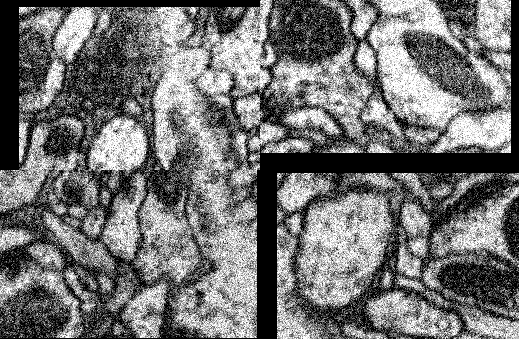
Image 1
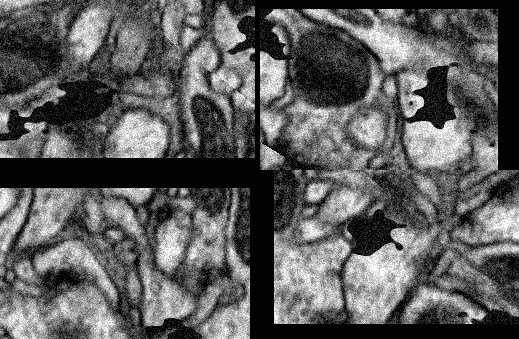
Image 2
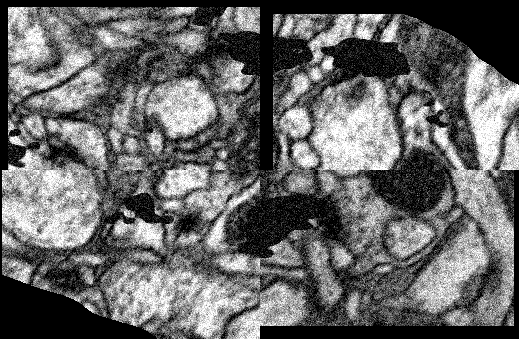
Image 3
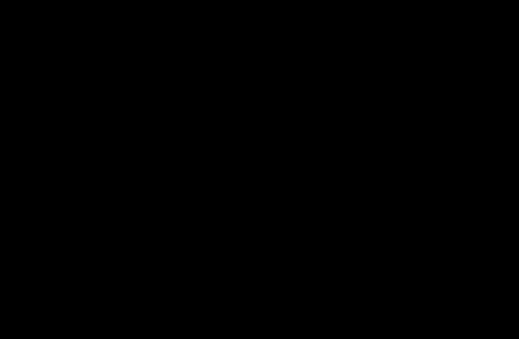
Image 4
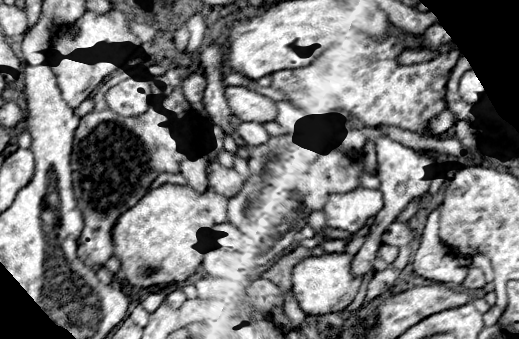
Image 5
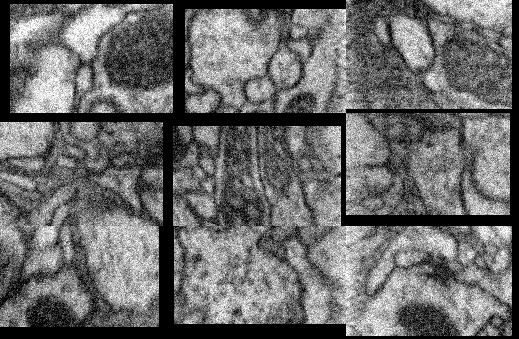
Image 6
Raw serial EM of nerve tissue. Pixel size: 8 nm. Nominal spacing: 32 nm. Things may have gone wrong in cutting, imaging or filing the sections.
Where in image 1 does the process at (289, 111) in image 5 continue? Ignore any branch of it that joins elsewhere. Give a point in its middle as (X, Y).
(250, 210)

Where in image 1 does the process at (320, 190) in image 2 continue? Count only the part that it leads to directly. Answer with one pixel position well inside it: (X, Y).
(246, 174)

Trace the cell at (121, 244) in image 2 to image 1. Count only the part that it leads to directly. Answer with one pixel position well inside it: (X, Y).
(94, 224)

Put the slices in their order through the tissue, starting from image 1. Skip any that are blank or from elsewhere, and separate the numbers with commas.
1, 6, 2, 5, 3

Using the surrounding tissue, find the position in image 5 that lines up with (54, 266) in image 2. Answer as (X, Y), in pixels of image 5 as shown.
(453, 266)

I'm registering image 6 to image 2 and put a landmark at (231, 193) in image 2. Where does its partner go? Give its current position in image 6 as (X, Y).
(258, 168)

